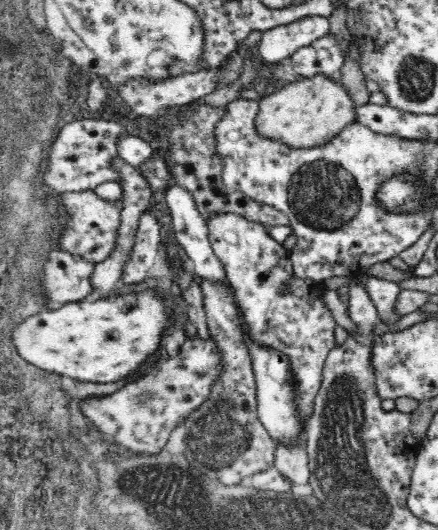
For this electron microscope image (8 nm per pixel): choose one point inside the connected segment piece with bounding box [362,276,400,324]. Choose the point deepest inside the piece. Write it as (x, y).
(384, 293)

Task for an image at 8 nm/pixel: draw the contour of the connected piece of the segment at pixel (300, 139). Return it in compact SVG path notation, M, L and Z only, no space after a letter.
M326 76L300 78L298 84L276 90L276 94L260 100L254 132L268 142L286 144L288 148L318 148L336 140L348 126L356 122L354 102L342 84L334 84Z

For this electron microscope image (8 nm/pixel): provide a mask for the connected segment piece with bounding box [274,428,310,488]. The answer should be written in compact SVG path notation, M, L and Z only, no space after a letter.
M304 428L298 436L298 442L292 446L292 450L286 450L282 444L276 444L278 452L274 456L274 468L290 482L294 488L298 484L306 484L310 480L310 466L308 466L308 454L306 454L306 434Z

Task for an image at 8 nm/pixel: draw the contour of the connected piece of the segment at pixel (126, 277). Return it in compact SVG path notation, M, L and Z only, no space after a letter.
M144 210L138 218L138 230L136 230L136 244L132 246L132 252L128 254L126 262L122 264L122 286L124 290L130 288L130 284L140 286L148 272L154 268L154 260L160 248L160 224L154 210Z

